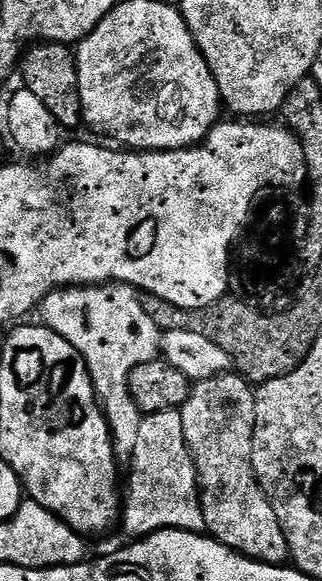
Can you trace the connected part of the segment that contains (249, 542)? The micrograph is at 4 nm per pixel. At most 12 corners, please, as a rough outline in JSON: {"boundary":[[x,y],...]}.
{"boundary":[[196,381],[179,410],[205,530],[266,565],[291,548],[253,471],[255,389]]}

